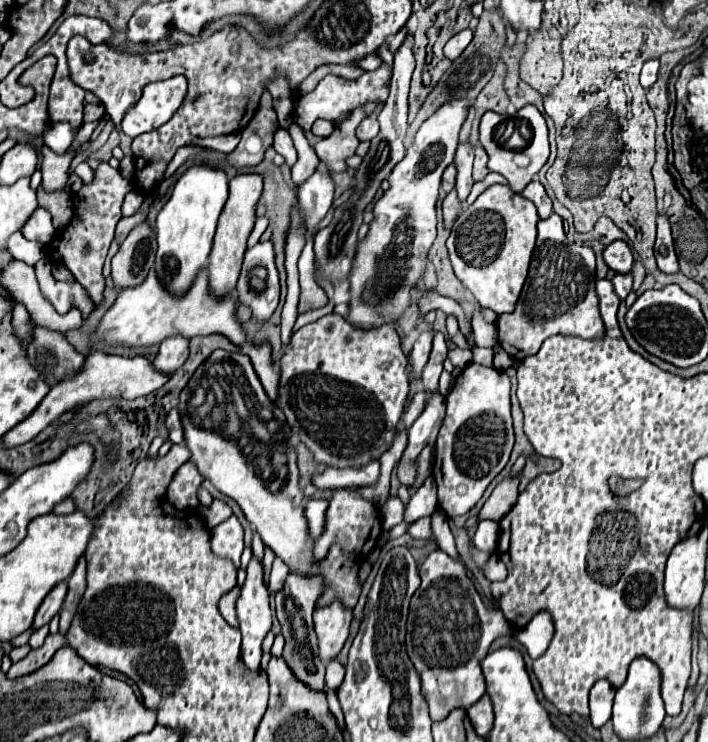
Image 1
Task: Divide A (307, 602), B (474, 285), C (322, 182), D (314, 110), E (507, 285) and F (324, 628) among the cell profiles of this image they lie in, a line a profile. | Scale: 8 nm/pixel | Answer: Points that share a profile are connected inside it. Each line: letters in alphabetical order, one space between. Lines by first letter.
A
B E
C
D
F

